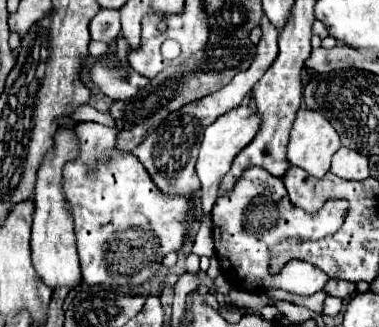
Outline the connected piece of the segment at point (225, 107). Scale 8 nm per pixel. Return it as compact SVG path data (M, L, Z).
M262 16L260 20L260 28L262 28L262 40L256 48L256 56L250 64L248 70L236 74L232 78L232 82L224 88L220 88L218 92L214 94L208 94L206 98L200 98L200 100L194 100L190 104L186 104L184 108L172 112L162 124L160 128L156 128L156 132L148 134L144 144L140 144L138 148L132 150L132 154L144 164L144 168L148 170L150 178L154 180L154 184L160 188L162 194L166 196L184 196L190 204L188 212L186 212L186 238L190 236L190 230L192 230L192 224L196 222L196 196L194 192L200 188L200 180L196 176L196 170L194 170L194 164L196 164L196 158L198 158L198 148L200 148L200 142L202 142L202 134L204 130L222 114L226 114L228 110L240 106L240 102L244 100L244 96L252 90L252 86L264 76L264 72L272 66L272 62L276 60L278 56L278 30L276 26L266 18Z

